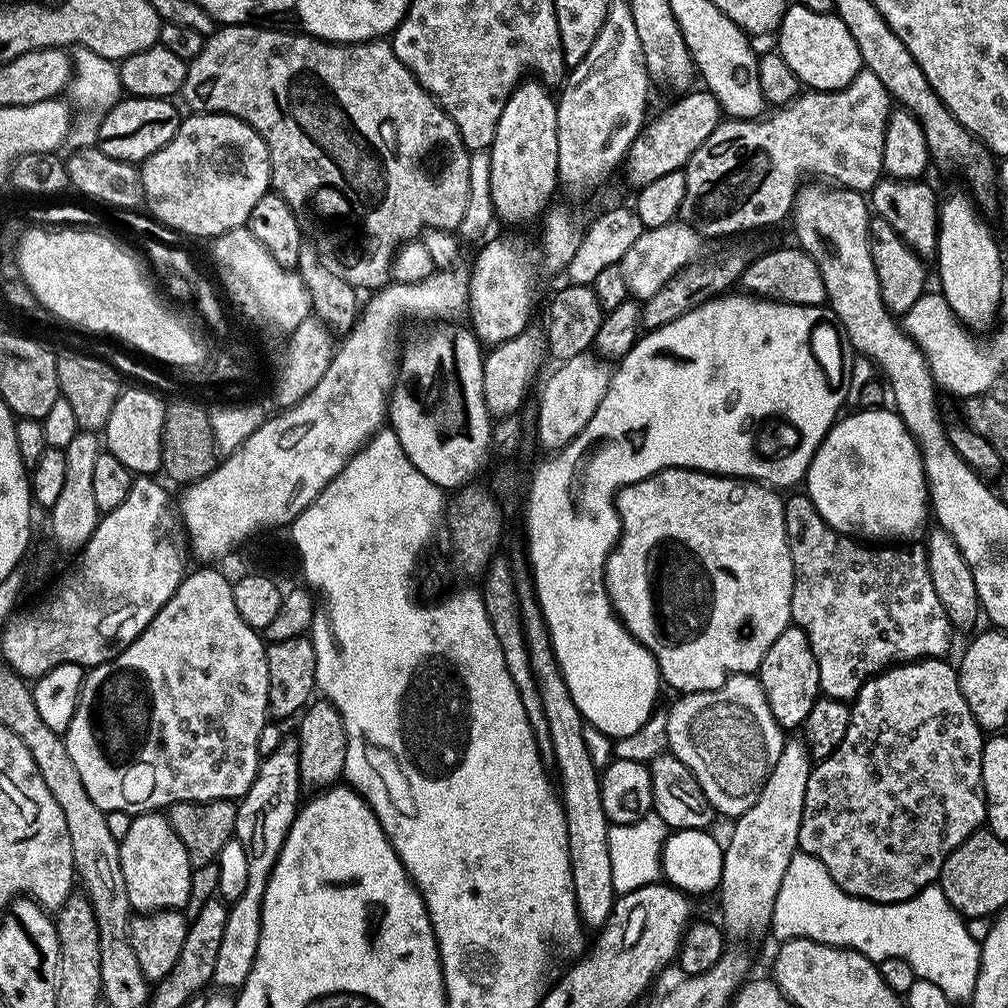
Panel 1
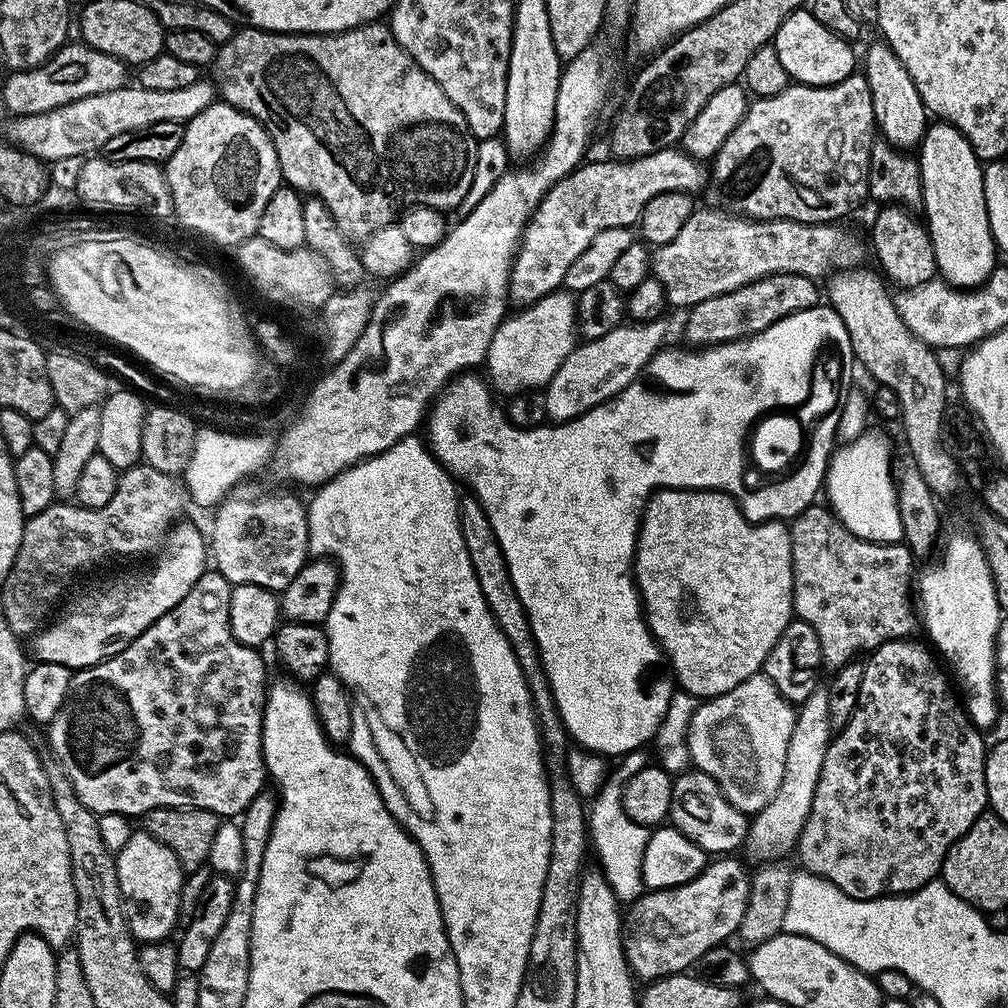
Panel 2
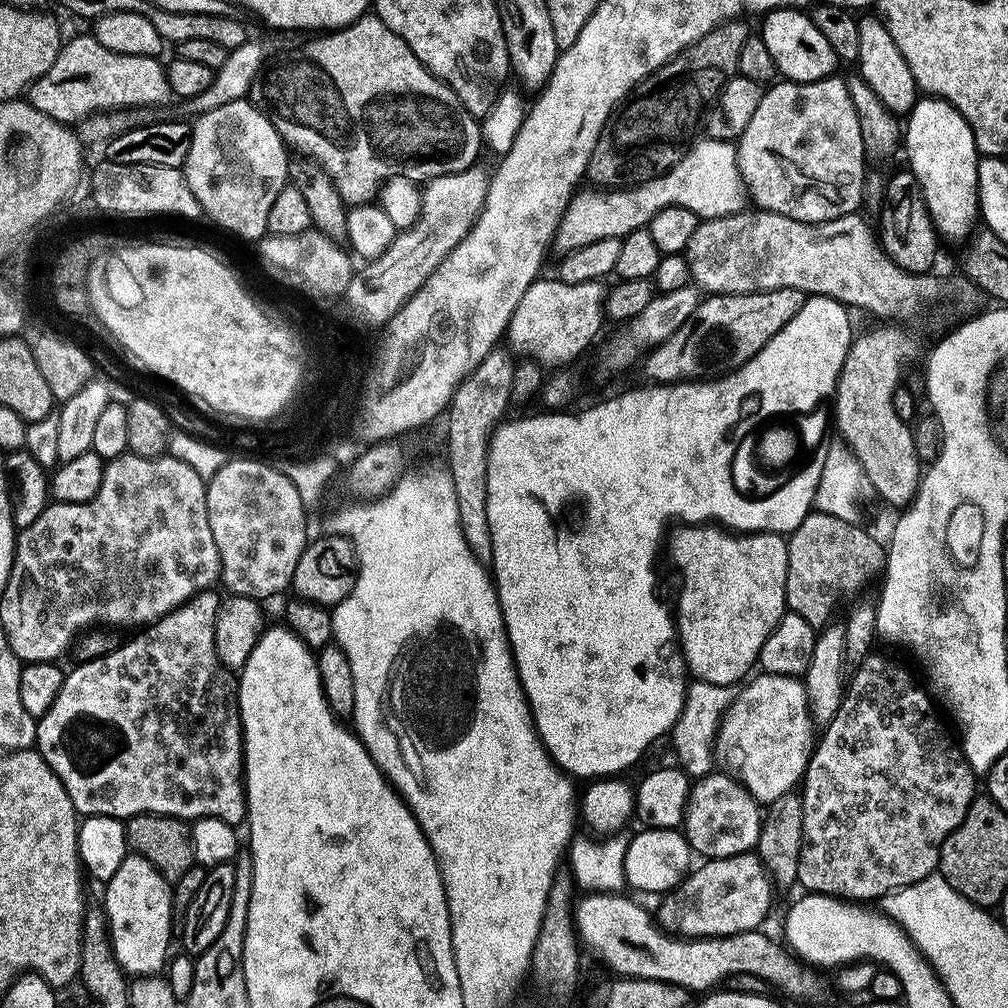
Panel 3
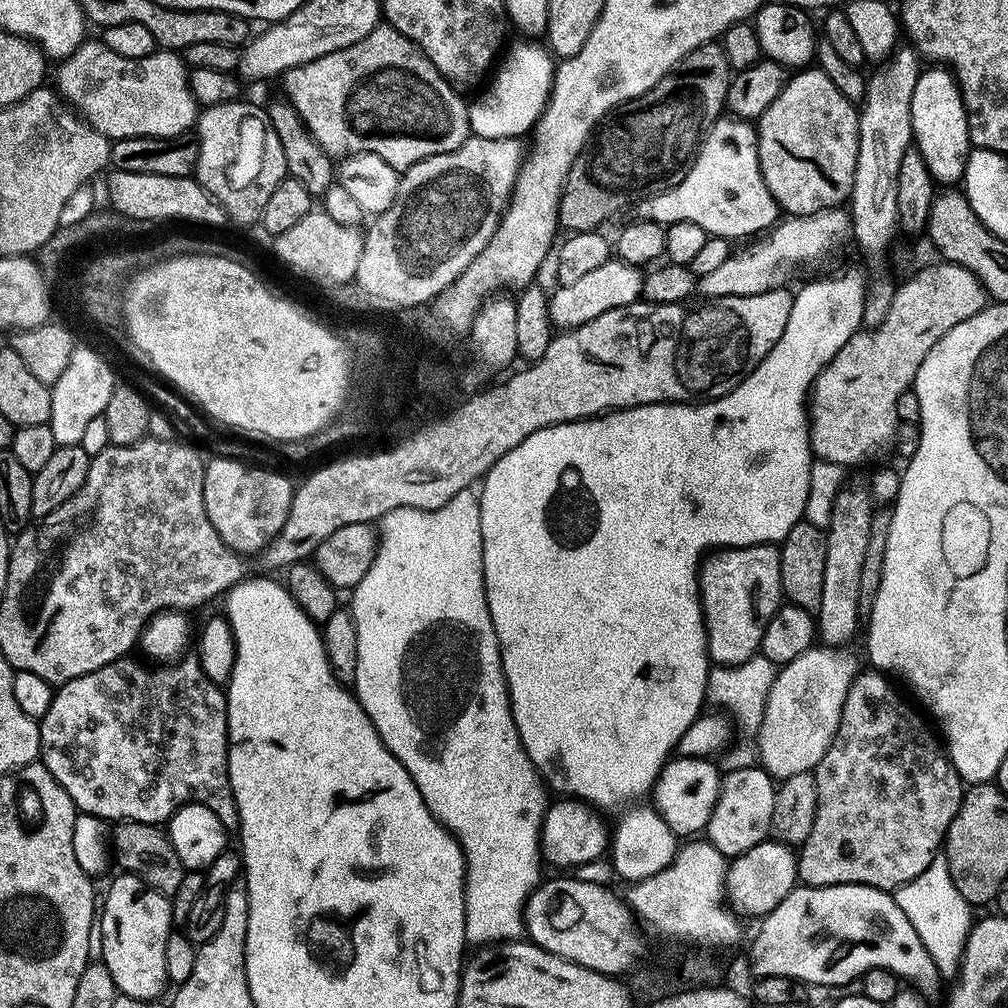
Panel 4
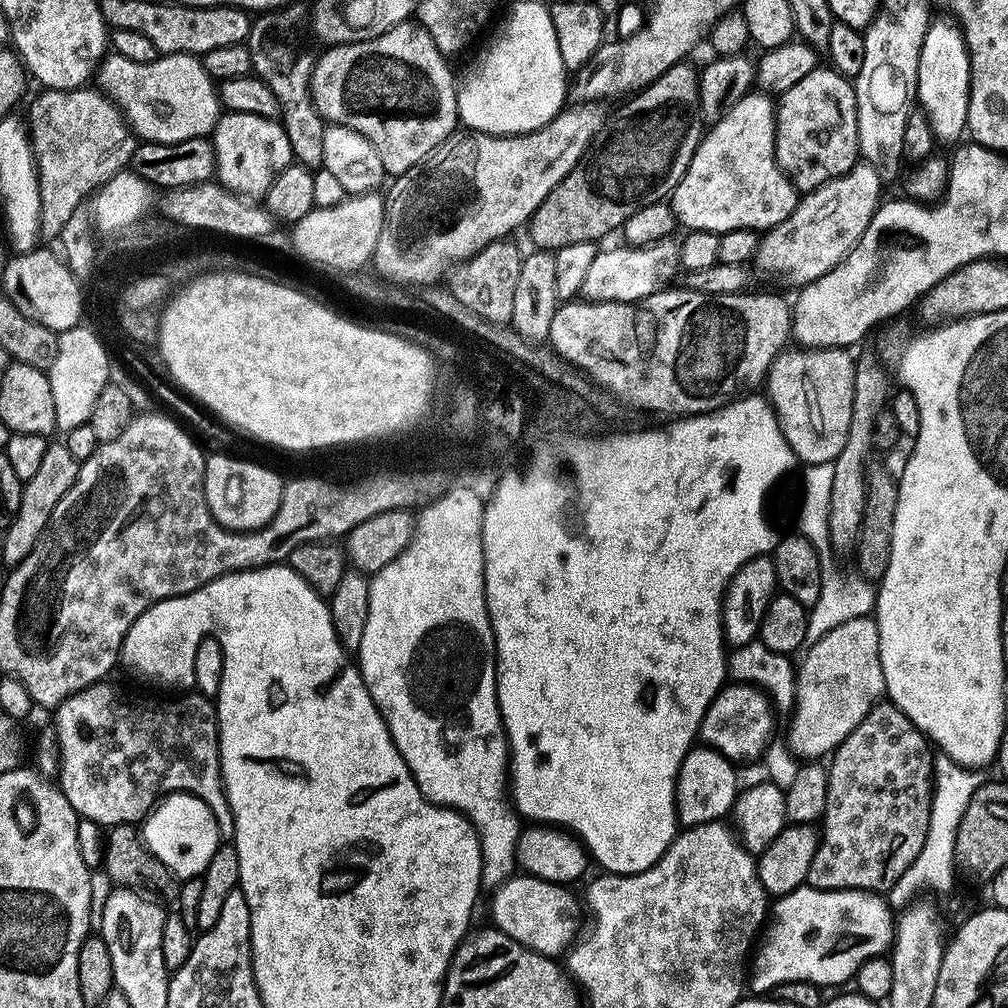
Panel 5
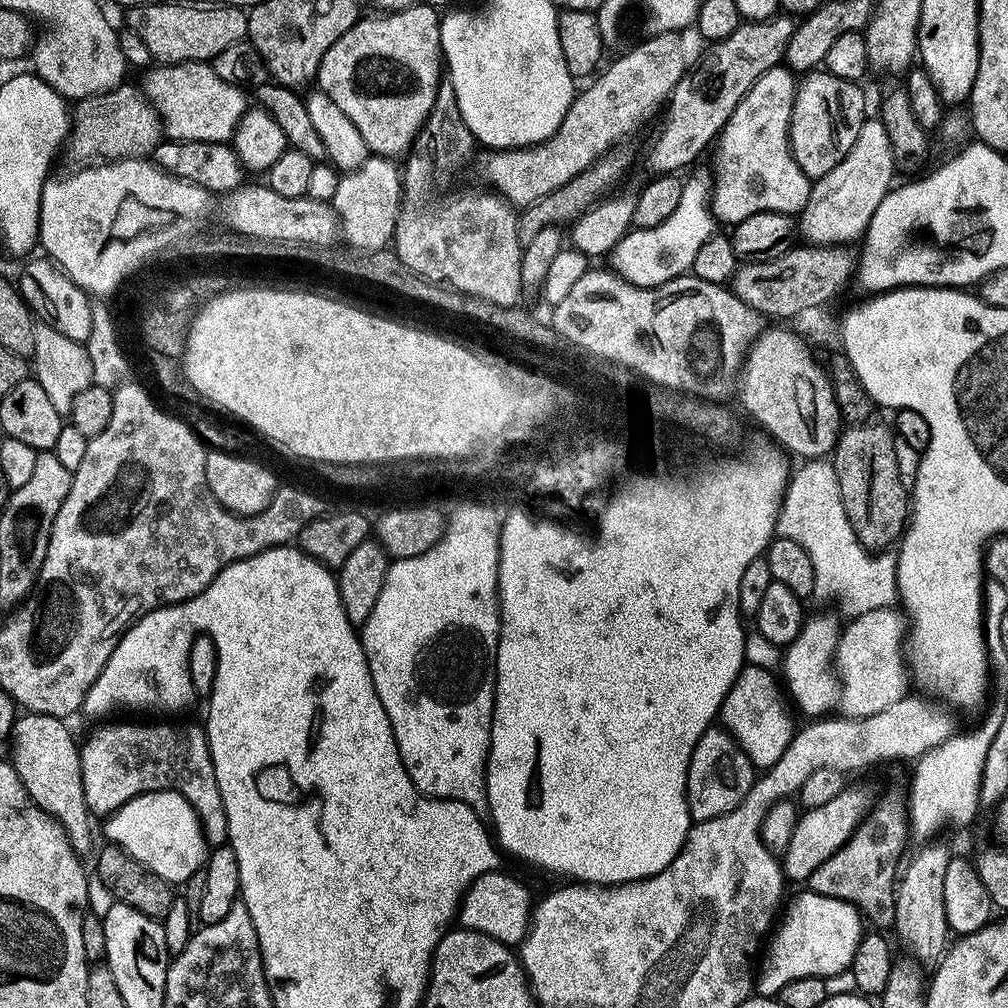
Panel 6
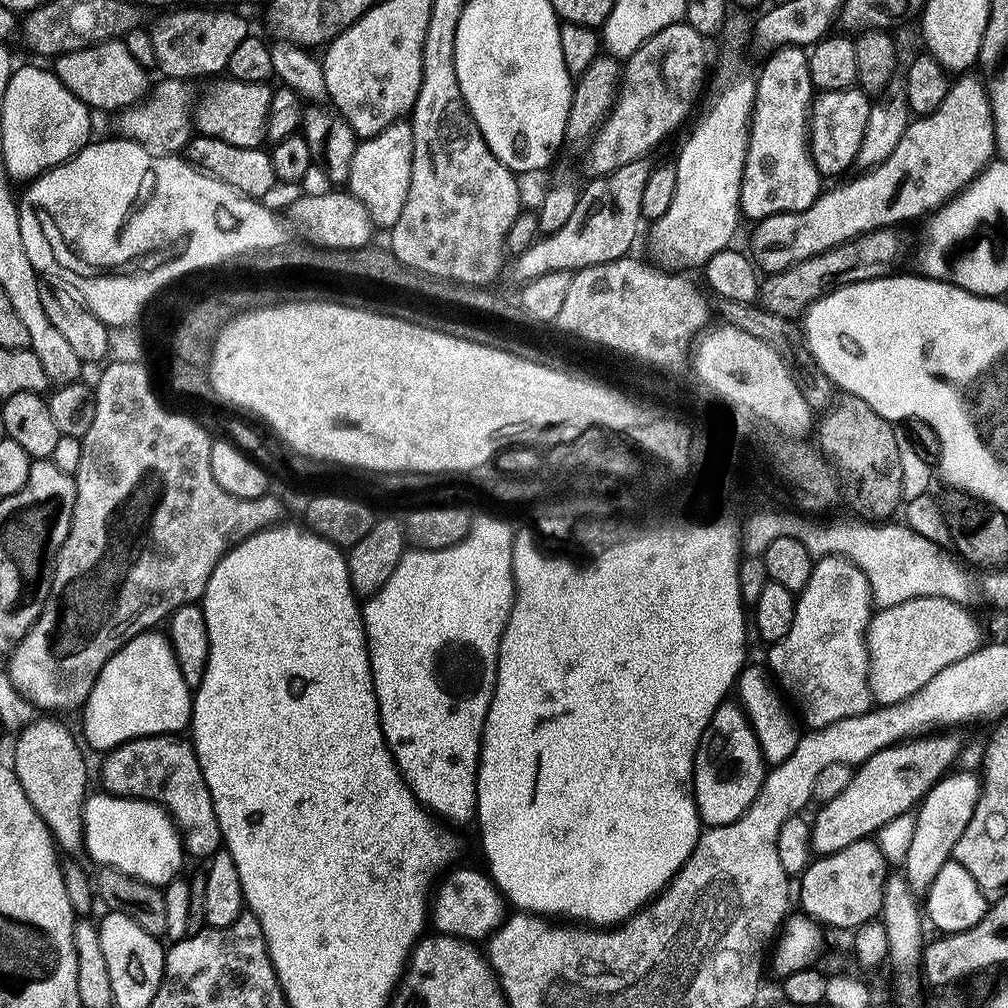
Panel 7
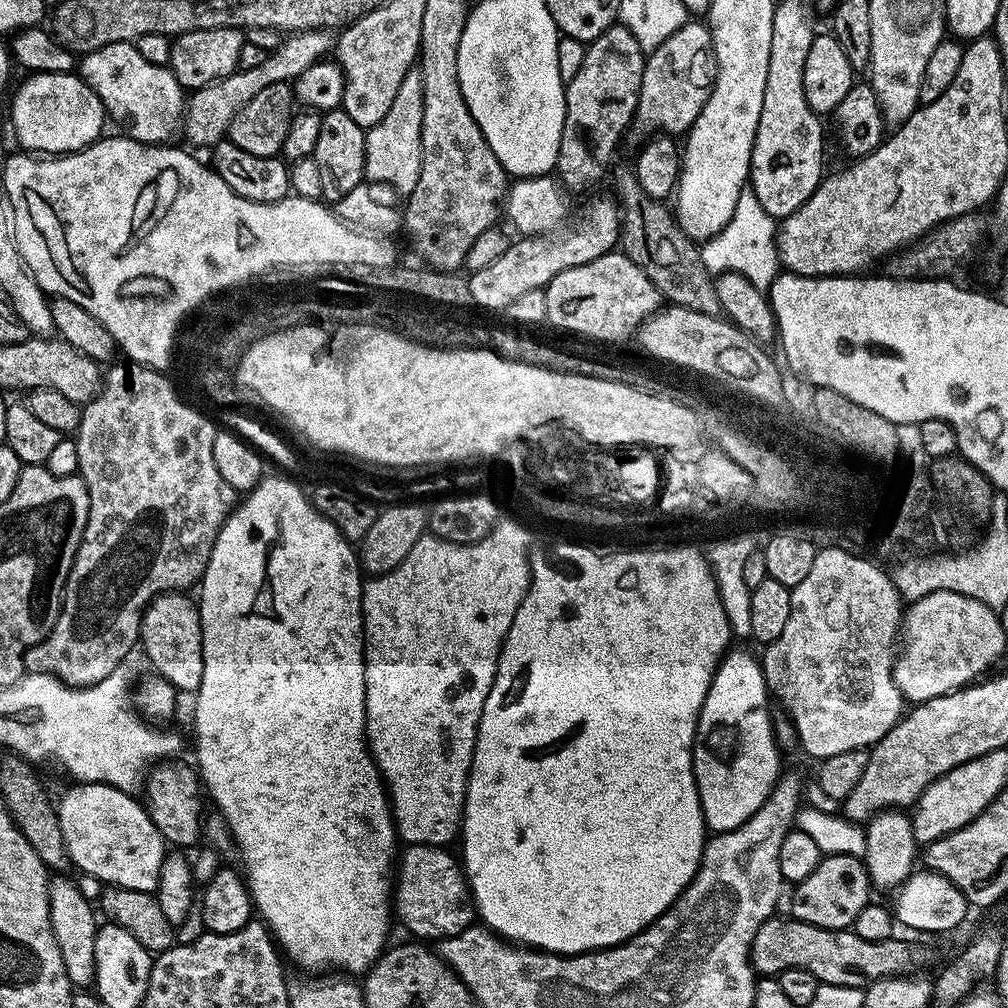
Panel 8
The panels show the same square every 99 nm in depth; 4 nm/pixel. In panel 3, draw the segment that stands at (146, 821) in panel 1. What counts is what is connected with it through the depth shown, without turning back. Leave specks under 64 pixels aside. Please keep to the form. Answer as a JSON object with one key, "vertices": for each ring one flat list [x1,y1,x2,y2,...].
{"vertices":[[130,854,118,866,114,878,110,878,103,885,104,900,102,907,108,916,108,936,112,940,112,949,129,977,154,976,165,967,169,959,168,947,174,944,174,933,172,930,172,889,173,885,162,873,149,862,145,856]]}

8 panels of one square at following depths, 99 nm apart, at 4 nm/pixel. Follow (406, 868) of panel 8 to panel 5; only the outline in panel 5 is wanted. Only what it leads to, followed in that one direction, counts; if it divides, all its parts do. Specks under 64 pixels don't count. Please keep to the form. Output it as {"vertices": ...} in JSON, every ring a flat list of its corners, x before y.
{"vertices":[[513,874,491,893,492,920,491,927,505,932,514,938,516,944,541,952,543,956,553,958,560,955,577,939,576,919,582,912,582,904,576,901,571,887,552,884,540,877,527,874]]}

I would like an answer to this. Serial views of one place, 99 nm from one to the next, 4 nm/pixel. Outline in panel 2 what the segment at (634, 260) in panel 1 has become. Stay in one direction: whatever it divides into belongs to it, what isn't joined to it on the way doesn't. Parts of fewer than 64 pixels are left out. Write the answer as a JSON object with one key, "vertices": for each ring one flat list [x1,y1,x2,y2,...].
{"vertices":[[712,208,693,210,690,218,686,218,686,226,651,253,651,275,661,283,669,305,687,309,706,298,726,294,779,272,824,278,833,269,847,270,863,261,860,260,864,256,863,246,851,240,835,223,754,220]]}

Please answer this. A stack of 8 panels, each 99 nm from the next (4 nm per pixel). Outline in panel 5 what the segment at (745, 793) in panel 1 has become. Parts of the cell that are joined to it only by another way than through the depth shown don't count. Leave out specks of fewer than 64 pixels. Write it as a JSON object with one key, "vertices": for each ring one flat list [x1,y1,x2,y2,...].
{"vertices":[[871,615,850,618,842,626,834,626,807,652,804,661,798,664,796,705,790,713,792,729,786,734,786,741,795,757,812,762,835,752,865,714,876,707,885,691,878,630]]}

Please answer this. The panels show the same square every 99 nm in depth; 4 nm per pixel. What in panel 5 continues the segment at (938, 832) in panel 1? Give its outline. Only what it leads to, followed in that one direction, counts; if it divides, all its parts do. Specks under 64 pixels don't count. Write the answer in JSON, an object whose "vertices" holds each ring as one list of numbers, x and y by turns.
{"vertices":[[880,702,877,703,875,708,872,708,865,714,862,722,858,722,858,726,854,731,836,747,835,752,831,753,831,760,832,764,829,763,827,765,829,786,826,792,826,810,822,817,824,828,822,827,820,832,820,848,814,854,814,862,810,862,806,884,820,891,887,893,888,889,894,886,894,882,898,882,898,878,902,878,902,874,906,874,910,862,914,862,914,858,918,858,918,854,926,842,926,830,930,826,930,806,932,805,933,745,923,732,917,730,914,722,910,722,910,718,906,718,906,714,902,714,902,710,895,708,891,702]]}

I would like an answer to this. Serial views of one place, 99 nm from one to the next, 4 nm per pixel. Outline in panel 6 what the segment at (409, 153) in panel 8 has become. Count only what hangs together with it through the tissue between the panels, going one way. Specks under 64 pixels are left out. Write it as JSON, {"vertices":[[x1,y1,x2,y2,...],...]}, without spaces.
{"vertices":[[369,155,364,164,352,172,341,175,338,190,330,203,338,217,339,231,353,244,349,244,353,249,362,252,376,252,380,248,388,248,393,243,396,235,396,219,399,218,402,207,402,172,397,165,395,168,392,164,395,163,391,159]]}

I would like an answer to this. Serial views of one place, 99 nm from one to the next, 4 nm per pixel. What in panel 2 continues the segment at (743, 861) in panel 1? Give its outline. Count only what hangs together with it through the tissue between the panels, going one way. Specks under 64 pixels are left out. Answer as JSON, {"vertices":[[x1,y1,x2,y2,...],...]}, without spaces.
{"vertices":[[818,688,804,700,797,711,794,731,790,736,789,749,786,750,786,770,782,783,774,798,764,808,753,815,749,821,744,851,761,864,781,859,799,843,802,826,809,817,813,805,814,791,821,777,822,764,826,750,832,741,834,729,830,722,829,694,827,689]]}

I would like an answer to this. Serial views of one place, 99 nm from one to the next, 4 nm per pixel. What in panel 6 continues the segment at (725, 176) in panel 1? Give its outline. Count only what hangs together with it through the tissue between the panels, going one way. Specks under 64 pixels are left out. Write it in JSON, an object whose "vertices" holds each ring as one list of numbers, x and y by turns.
{"vertices":[[813,70,796,85,796,97,788,123,788,141,798,166,810,178,825,176,850,154,854,138,864,124,864,92,859,83,843,80,827,70]]}

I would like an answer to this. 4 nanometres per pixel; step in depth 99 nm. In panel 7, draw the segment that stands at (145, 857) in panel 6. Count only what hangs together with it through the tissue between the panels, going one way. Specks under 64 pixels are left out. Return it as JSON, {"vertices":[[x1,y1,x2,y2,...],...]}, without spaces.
{"vertices":[[103,790,89,795,84,802,84,850,96,866,117,868,147,884,163,886,181,875,180,863,186,860,182,837,172,817,150,800,113,796]]}

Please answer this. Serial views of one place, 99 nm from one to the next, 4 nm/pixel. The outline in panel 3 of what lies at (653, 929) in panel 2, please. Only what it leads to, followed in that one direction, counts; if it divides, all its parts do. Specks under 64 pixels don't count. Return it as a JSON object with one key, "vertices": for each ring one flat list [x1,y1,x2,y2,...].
{"vertices":[[755,851,734,854,730,858,708,858,700,869,684,877,675,889,663,897,658,923,680,938,729,936,755,932,772,908,772,877]]}

